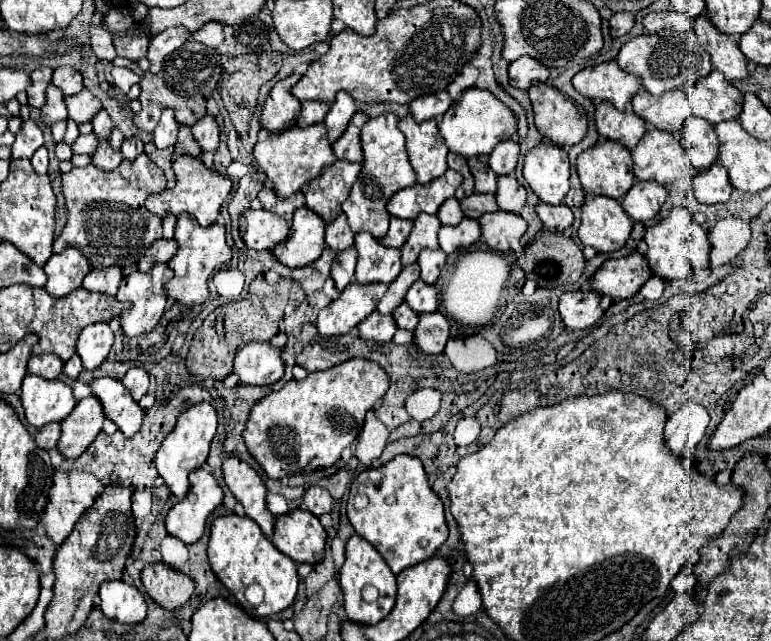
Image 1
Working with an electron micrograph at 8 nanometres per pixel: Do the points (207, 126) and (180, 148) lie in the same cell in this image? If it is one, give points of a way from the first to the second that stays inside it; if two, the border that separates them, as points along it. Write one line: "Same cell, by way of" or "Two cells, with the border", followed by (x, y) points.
Two cells, with the border (191, 127), (193, 139), (200, 145), (200, 148), (202, 149), (203, 153)

